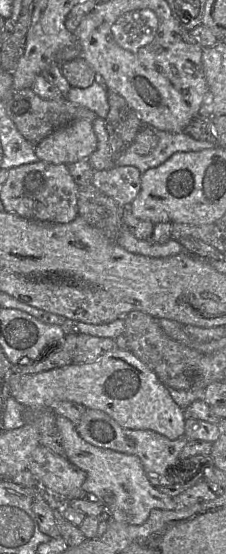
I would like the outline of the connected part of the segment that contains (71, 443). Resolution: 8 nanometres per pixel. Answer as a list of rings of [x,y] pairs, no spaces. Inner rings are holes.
[[[56,416],[64,456],[86,474],[82,490],[87,497],[95,498],[109,513],[110,518],[130,525],[142,525],[152,510],[175,510],[172,497],[153,486],[145,475],[141,461],[134,455],[103,449],[85,442],[75,425],[63,416]]]

